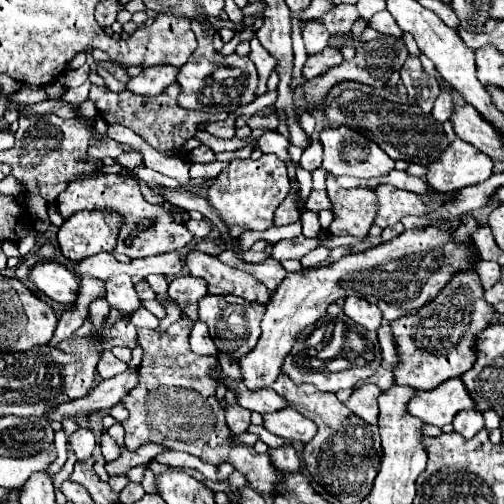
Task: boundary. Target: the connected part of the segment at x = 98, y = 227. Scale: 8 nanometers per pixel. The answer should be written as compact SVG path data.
M79 211L71 215L57 233L59 251L69 261L81 261L101 251L113 251L119 233L119 215L107 215L105 211Z

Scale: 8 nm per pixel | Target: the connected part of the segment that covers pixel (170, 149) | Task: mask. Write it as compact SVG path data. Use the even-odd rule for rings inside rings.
M175 83L171 87L167 87L161 95L155 95L155 97L141 97L131 91L113 93L105 85L103 87L91 85L91 91L89 91L89 97L95 101L101 117L107 123L117 123L117 125L125 125L125 127L133 129L137 135L141 135L153 149L157 149L165 157L173 157L177 151L181 151L183 145L195 137L197 123L201 119L205 119L203 111L199 111L199 113L181 111L181 107L175 103L177 95L179 95L179 87L175 87Z

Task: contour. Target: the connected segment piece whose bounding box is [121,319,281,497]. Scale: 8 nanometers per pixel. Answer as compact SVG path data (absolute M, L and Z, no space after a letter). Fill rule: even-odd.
M181 319L173 323L165 333L139 331L139 345L143 347L143 363L139 367L139 387L129 391L123 399L127 401L129 419L121 425L125 429L125 447L129 451L139 449L147 441L169 443L175 441L175 449L187 451L205 463L221 465L231 463L241 471L247 483L257 493L267 493L273 497L279 485L279 471L273 467L267 453L257 453L253 447L243 443L231 443L231 431L225 423L225 411L215 397L215 383L211 383L211 367L215 367L215 357L195 355L183 341L189 339L193 323ZM151 395L151 409L147 397Z

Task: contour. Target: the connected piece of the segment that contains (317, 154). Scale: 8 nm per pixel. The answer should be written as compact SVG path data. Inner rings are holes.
M313 141L305 151L303 151L303 157L299 161L299 165L305 169L305 171L315 171L321 167L321 161L323 161L323 149L319 147L319 141Z

